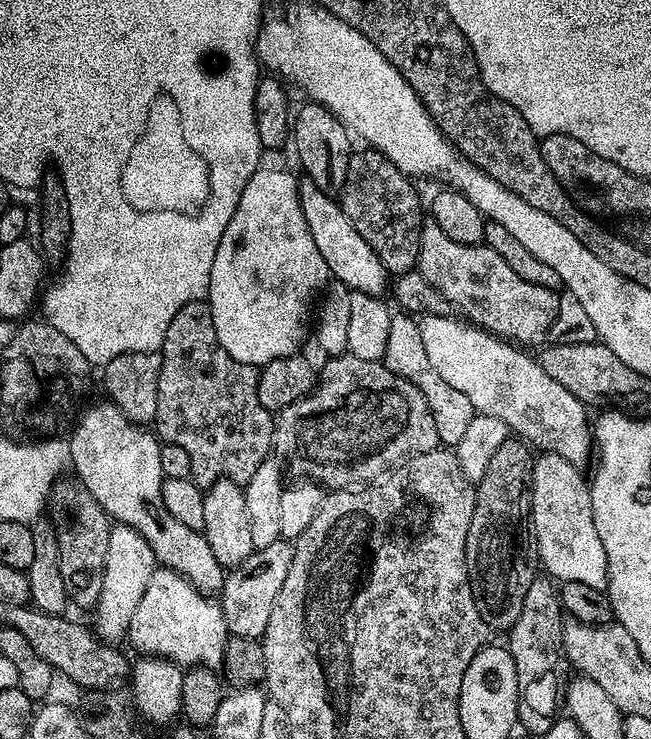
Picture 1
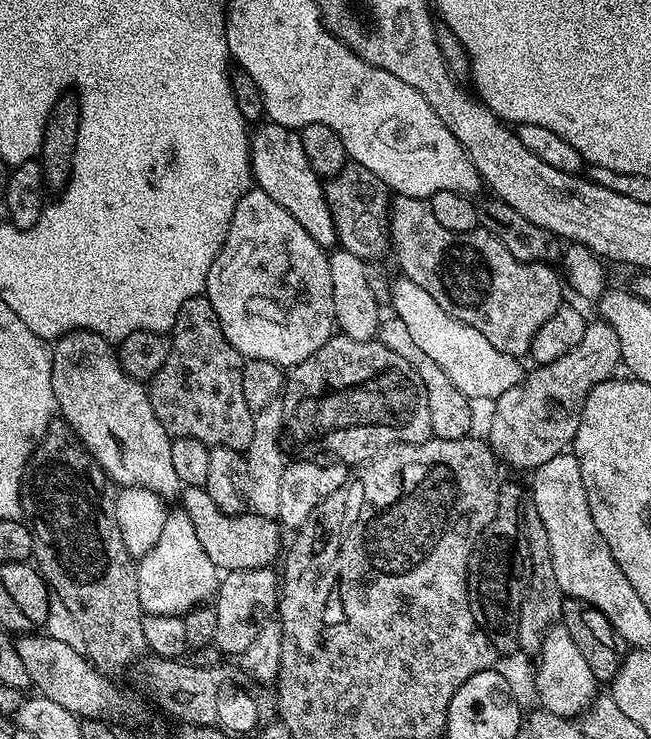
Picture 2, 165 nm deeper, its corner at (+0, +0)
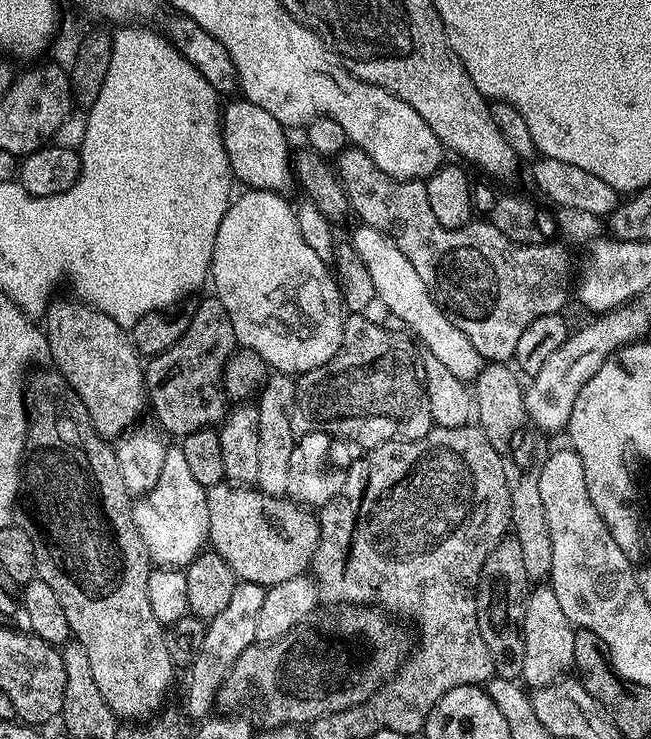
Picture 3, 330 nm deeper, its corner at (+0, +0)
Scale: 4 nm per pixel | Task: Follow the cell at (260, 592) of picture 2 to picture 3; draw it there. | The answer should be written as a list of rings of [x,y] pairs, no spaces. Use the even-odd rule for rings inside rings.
[[[237,583],[234,594],[230,594],[230,602],[213,620],[207,621],[208,628],[198,640],[198,651],[192,657],[188,672],[188,689],[184,692],[184,708],[188,716],[195,722],[205,719],[213,711],[216,695],[220,692],[224,679],[230,674],[234,662],[250,645],[257,643],[254,625],[258,623],[258,610],[262,608],[262,598],[265,594],[262,584]],[[209,711],[209,712],[208,712]],[[208,712],[208,713],[207,713]]]

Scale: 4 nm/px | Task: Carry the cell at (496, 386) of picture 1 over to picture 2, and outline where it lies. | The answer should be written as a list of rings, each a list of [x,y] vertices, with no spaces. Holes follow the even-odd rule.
[[[403,278],[397,279],[392,285],[390,308],[395,316],[402,318],[417,346],[425,354],[430,354],[430,358],[434,358],[442,370],[446,370],[450,382],[454,382],[454,386],[458,386],[458,390],[462,390],[469,400],[495,402],[502,394],[506,394],[506,390],[521,383],[521,361],[517,357],[494,350],[494,346],[490,346],[490,342],[486,342],[486,338],[482,338],[474,326],[466,326],[446,314],[446,310],[442,310],[442,306],[438,306],[438,302],[434,302],[434,298],[422,290],[422,286]]]

